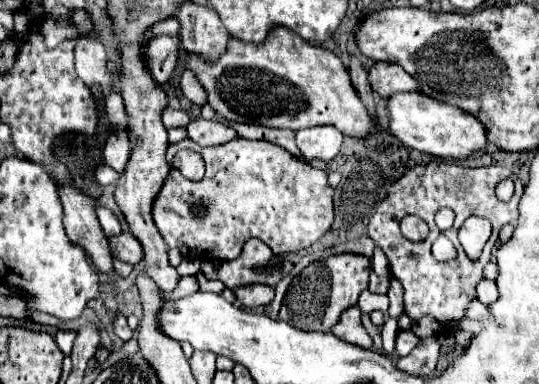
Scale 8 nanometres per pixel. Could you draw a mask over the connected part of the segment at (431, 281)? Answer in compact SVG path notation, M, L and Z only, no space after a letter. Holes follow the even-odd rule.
M433 160L429 164L413 166L409 172L405 172L399 180L395 180L391 184L385 200L379 204L377 212L369 220L367 234L387 254L389 264L391 264L391 276L397 278L403 286L403 308L405 308L405 314L411 320L419 320L423 316L433 316L441 324L441 334L443 336L459 330L459 324L463 320L467 320L467 316L465 316L467 306L477 298L475 286L483 278L483 268L491 258L491 250L493 250L493 246L499 238L501 228L505 224L509 224L511 220L517 220L517 204L519 204L521 194L523 194L523 184L505 166L463 168L463 166L453 164L453 162L437 162L437 160ZM507 178L511 178L515 182L515 194L509 202L501 202L495 196L495 186L497 186L497 182L507 180ZM443 206L447 206L455 212L453 228L449 228L443 234L449 236L449 240L455 244L457 258L447 260L447 262L437 262L431 256L431 244L441 232L437 230L437 226L433 222L433 216ZM407 214L421 216L431 228L431 238L425 238L423 242L409 242L399 230L401 218L407 216ZM473 214L479 216L479 218L487 218L493 224L491 240L485 244L485 250L483 250L483 254L477 262L471 262L465 256L461 244L457 242L459 226L463 224L465 218L469 218Z

